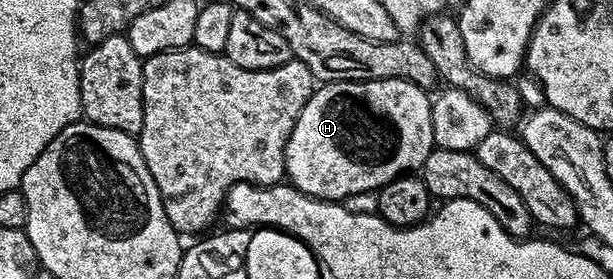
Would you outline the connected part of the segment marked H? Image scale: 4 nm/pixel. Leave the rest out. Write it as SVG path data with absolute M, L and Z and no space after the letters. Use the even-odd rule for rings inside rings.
M379 78L369 82L326 82L313 89L294 124L294 132L290 132L290 140L286 144L286 152L284 153L284 173L287 181L304 194L309 194L312 198L319 198L325 202L341 203L344 198L354 196L355 193L377 191L387 182L393 182L396 178L407 175L409 172L419 171L424 165L426 156L430 156L433 149L432 98L425 87L407 82L405 78Z

